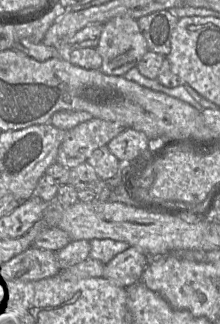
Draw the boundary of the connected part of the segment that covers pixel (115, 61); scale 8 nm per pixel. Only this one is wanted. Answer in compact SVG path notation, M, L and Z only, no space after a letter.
M129 16L114 17L104 23L97 44L102 57L100 70L124 76L138 64L148 49L137 19Z

